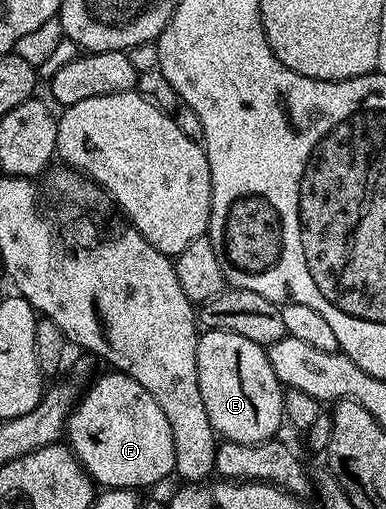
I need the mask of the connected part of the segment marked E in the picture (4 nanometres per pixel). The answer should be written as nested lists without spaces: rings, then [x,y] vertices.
[[[208,329],[200,332],[197,343],[197,379],[201,383],[201,400],[205,402],[205,415],[220,438],[236,441],[242,445],[256,445],[270,441],[276,436],[279,424],[284,424],[284,386],[279,384],[277,375],[267,358],[267,349],[245,339],[245,335],[233,335],[229,331]]]

